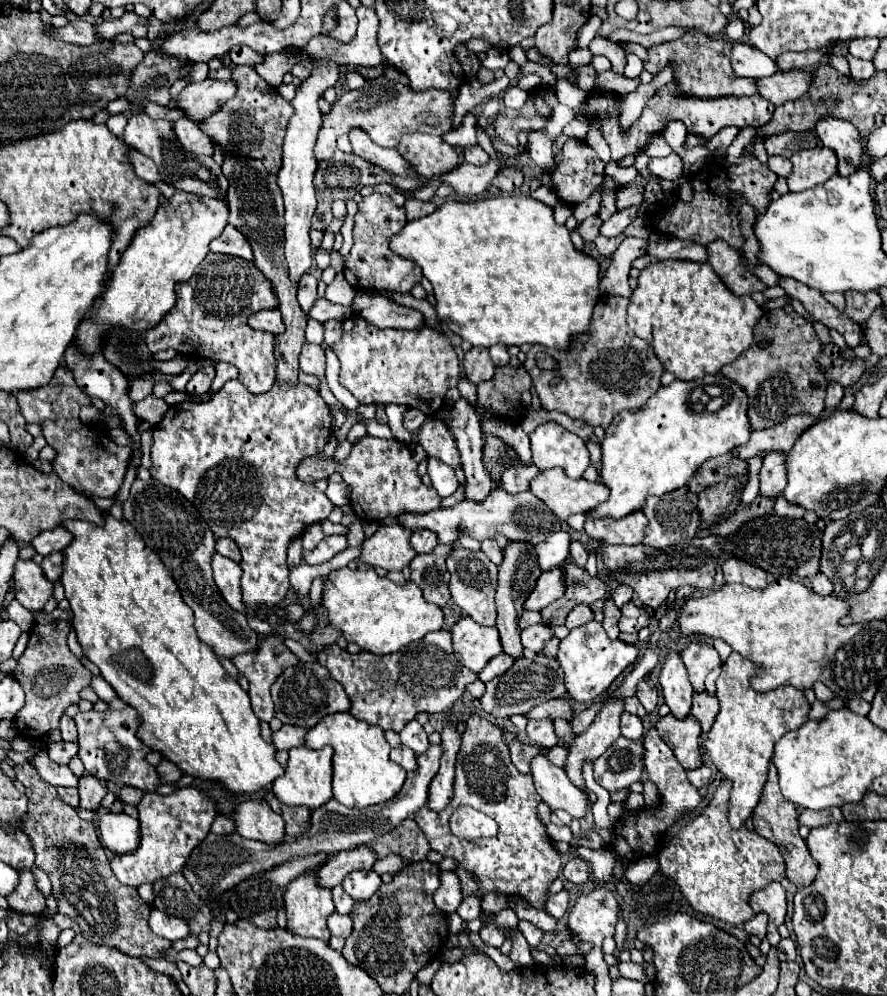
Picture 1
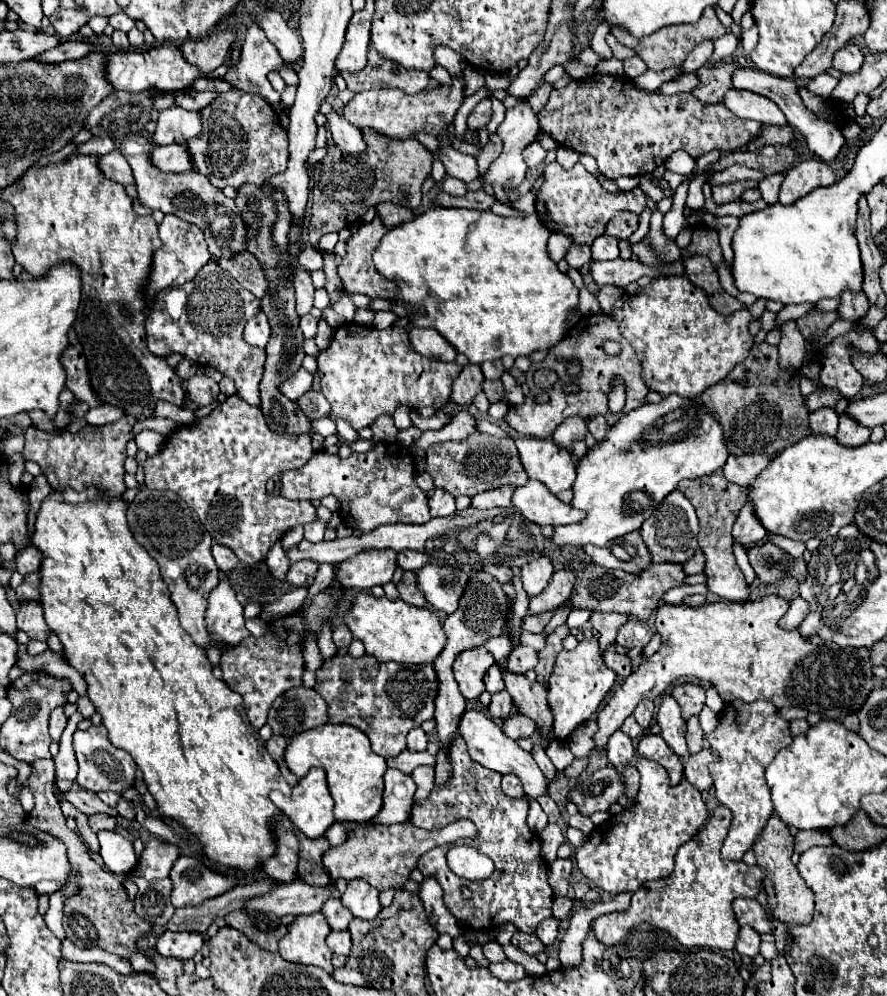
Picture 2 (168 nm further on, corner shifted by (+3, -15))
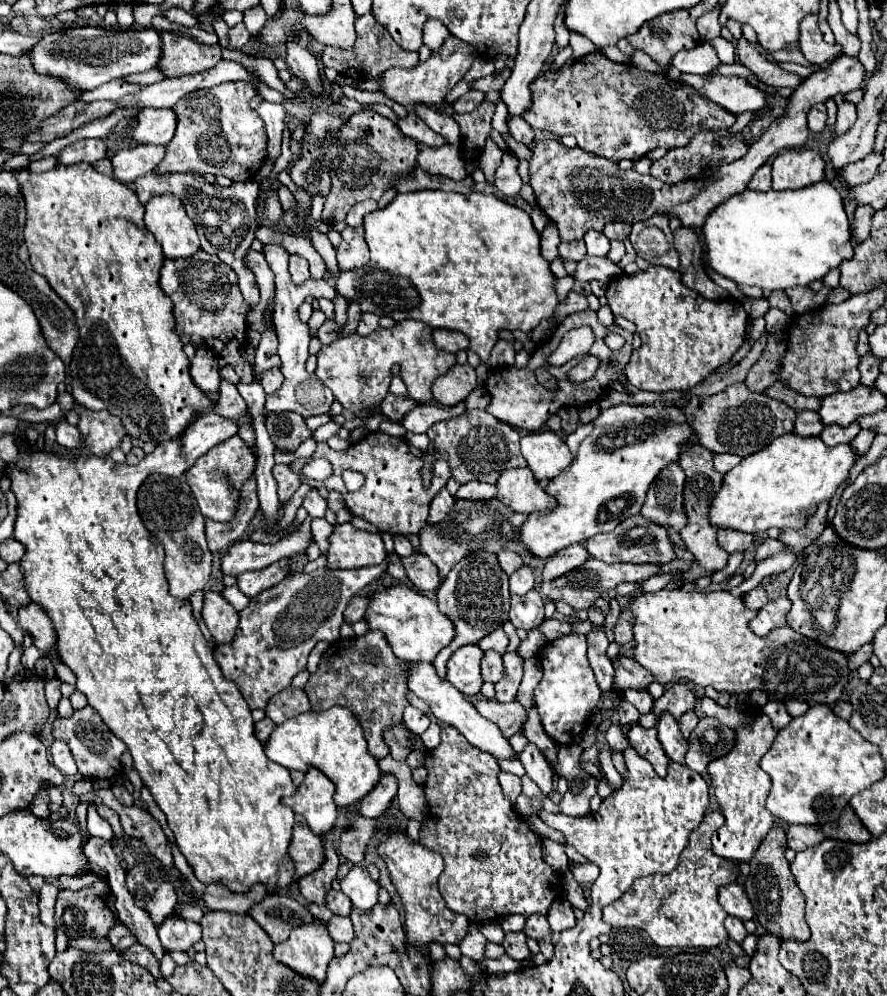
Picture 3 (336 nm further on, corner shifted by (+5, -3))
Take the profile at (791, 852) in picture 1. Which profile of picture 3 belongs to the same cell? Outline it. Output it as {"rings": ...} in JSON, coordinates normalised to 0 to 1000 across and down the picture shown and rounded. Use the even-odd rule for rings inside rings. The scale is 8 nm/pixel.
{"rings":[[[871,828],[849,862],[844,864],[847,877],[840,885],[840,895],[849,907],[851,913],[851,925],[862,933],[862,937],[876,939],[878,943],[894,943],[894,945],[910,945],[912,943],[912,931],[908,927],[908,901],[901,895],[892,874],[890,866],[885,862],[885,852],[887,852],[887,842],[885,834],[878,828]]]}

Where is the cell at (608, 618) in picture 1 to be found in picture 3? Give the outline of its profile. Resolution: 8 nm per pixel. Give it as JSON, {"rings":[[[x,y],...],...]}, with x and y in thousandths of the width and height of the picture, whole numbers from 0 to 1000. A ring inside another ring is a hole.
{"rings":[[[700,660],[693,662],[691,668],[693,668],[693,690],[700,694],[707,690],[729,692],[738,684],[736,678],[732,678],[732,674],[727,674],[716,662]]]}

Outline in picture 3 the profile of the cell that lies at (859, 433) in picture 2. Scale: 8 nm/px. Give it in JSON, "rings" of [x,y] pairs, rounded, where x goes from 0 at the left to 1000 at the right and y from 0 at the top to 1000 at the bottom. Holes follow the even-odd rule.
{"rings":[[[959,425],[957,429],[935,427],[923,435],[923,441],[930,443],[930,447],[935,447],[935,449],[941,449],[941,447],[948,447],[948,445],[959,445],[964,441],[964,437],[968,435],[968,431],[971,429],[966,425]]]}

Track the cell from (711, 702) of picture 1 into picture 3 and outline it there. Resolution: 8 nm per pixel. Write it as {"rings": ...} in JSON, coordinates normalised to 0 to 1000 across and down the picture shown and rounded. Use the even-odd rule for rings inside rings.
{"rings":[[[777,714],[777,716],[772,716],[763,726],[766,726],[766,732],[768,732],[770,740],[777,742],[777,736],[779,736],[779,734],[784,732],[784,728],[788,726],[788,720],[786,720],[781,714]]]}

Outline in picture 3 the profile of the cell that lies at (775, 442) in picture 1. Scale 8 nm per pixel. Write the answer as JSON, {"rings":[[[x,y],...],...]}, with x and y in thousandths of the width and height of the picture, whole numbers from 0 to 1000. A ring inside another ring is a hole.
{"rings":[[[822,455],[804,457],[804,469],[806,469],[808,475],[820,475],[820,473],[826,471],[831,465],[835,465],[835,459],[831,459],[831,457],[822,457]]]}

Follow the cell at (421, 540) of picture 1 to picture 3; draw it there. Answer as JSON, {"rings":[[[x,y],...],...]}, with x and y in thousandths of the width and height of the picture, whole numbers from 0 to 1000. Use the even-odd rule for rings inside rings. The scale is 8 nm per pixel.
{"rings":[[[443,537],[443,545],[445,545],[445,555],[450,559],[461,559],[466,557],[466,547],[457,537]]]}

